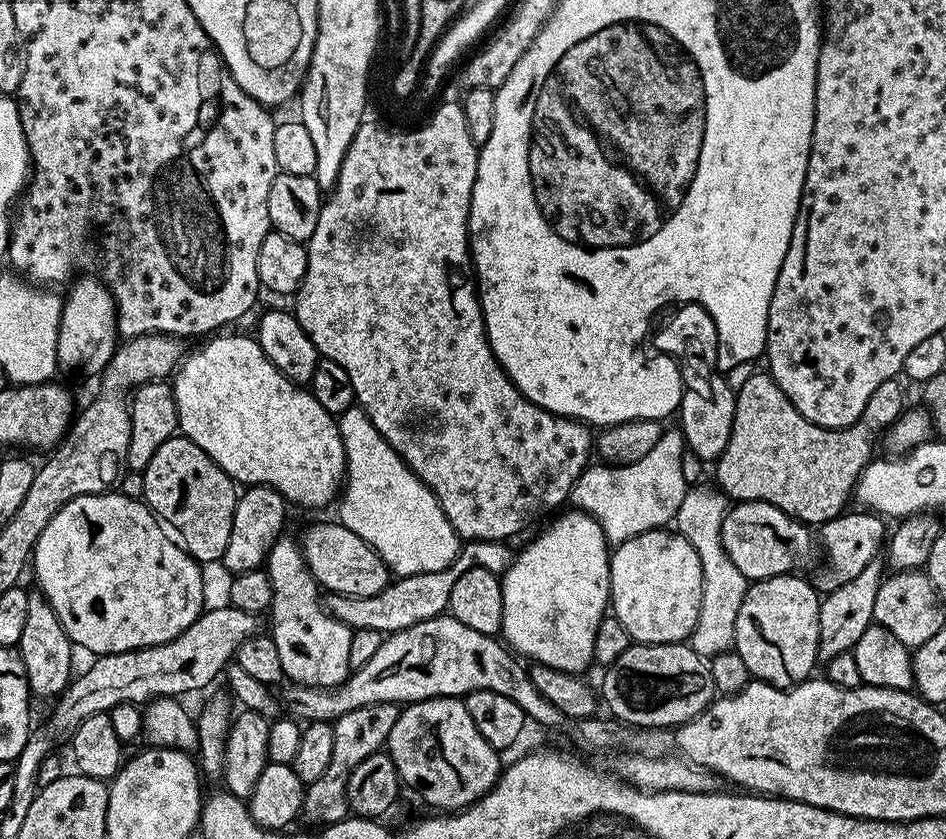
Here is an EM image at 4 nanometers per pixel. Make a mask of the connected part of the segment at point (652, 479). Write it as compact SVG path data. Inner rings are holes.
M672 426L669 432L661 431L657 445L646 458L638 458L631 466L616 466L608 470L612 472L604 472L603 463L585 468L572 487L571 507L590 514L612 546L643 532L663 529L675 521L678 506L682 506L682 498L690 487L690 480L684 477L684 456L684 435L679 427Z

